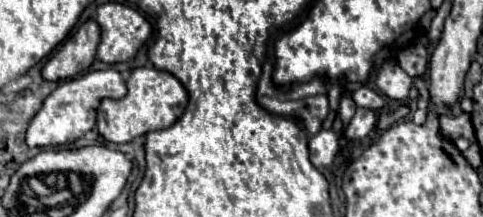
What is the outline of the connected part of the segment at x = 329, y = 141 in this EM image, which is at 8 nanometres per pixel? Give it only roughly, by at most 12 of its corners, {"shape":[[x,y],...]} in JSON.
{"shape":[[333,130],[309,138],[315,168],[331,166],[339,154]]}

